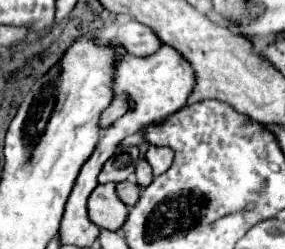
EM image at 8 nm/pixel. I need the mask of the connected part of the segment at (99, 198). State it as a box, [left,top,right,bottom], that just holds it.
[88,185,128,231]

